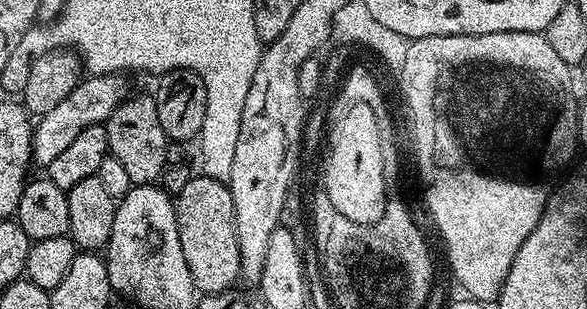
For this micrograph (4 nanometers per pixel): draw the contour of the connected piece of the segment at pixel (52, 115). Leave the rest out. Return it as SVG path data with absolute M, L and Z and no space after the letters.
M123 74L88 75L81 78L80 84L72 90L70 97L65 97L55 109L50 109L50 113L35 120L31 162L40 166L40 169L46 169L50 161L55 161L74 142L74 137L78 137L82 129L107 124L114 109L118 109L118 105L130 94L130 88L124 78Z

